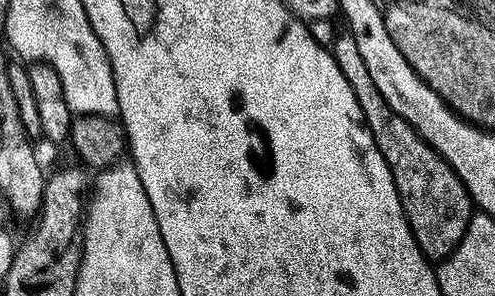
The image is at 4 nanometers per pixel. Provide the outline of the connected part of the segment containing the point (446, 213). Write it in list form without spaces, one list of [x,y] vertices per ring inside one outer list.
[[[352,37],[345,38],[332,47],[332,54],[344,68],[356,97],[362,102],[365,118],[373,128],[378,147],[398,185],[398,194],[402,197],[406,218],[410,221],[418,248],[431,261],[445,261],[464,241],[470,220],[476,214],[476,204],[461,177],[403,119],[394,117],[391,123],[386,123],[386,102],[368,73],[368,65],[364,65],[364,57],[360,57],[360,49],[356,49],[356,41]]]

